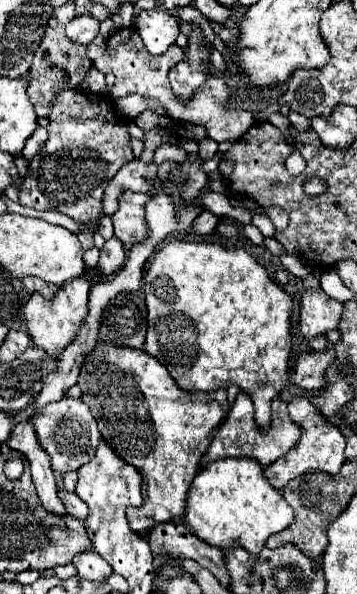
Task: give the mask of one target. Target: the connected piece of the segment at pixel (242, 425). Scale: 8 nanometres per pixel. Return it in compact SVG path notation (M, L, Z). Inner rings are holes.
M240 391L228 417L224 419L224 423L218 427L218 431L214 433L214 439L210 443L210 449L206 451L206 455L202 457L200 461L200 467L210 463L210 461L216 461L216 459L224 459L224 457L254 457L256 461L260 461L264 467L274 463L278 457L286 455L296 443L298 443L298 437L302 435L302 429L298 423L294 423L288 415L288 405L276 397L274 399L274 407L272 407L272 425L270 429L262 429L256 425L254 421L254 407L252 407L252 401L250 397Z

